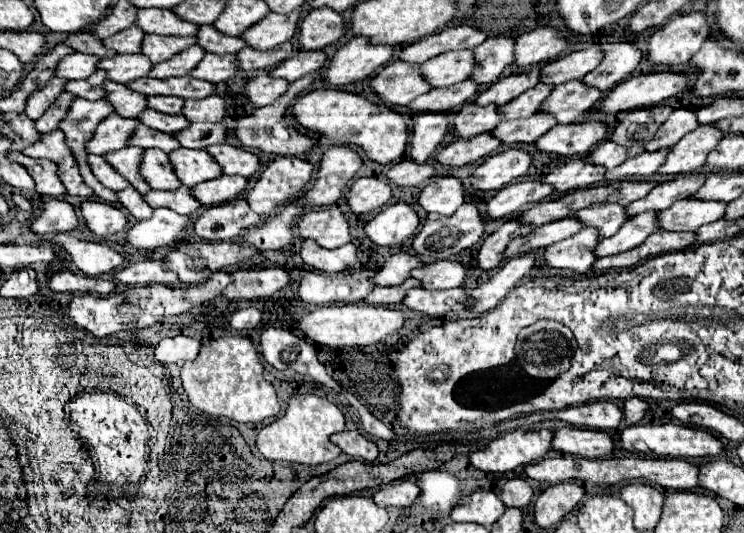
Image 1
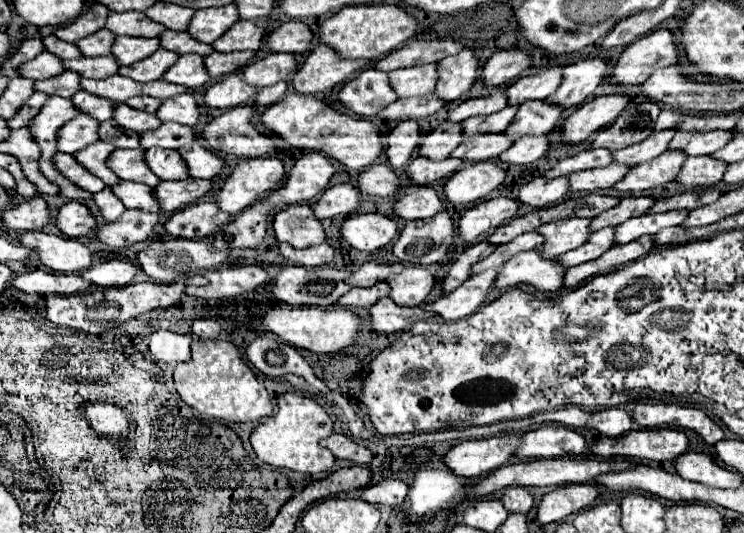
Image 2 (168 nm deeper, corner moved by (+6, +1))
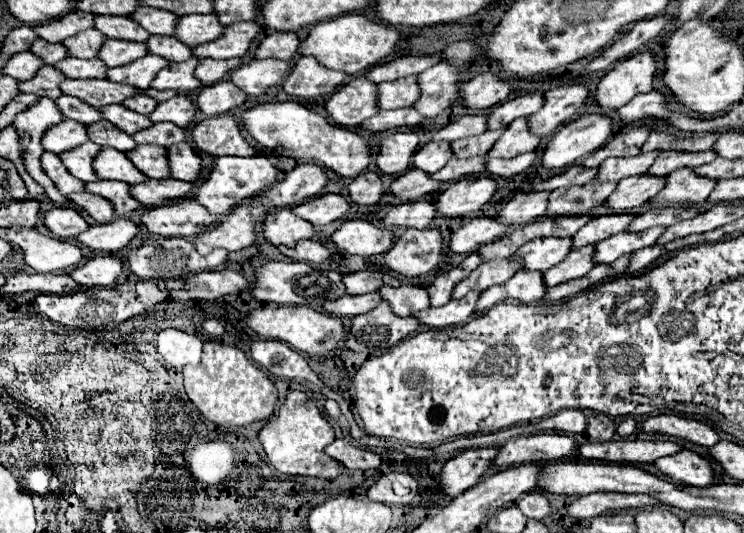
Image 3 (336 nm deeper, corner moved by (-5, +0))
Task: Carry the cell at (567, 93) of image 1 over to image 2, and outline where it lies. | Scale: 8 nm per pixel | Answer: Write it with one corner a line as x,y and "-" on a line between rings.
523,103
509,127
507,135
543,135
559,127
563,117
561,107
549,107
549,103

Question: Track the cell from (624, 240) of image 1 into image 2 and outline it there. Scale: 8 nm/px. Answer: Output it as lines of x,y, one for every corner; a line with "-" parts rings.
601,229
597,233
591,233
589,239
573,249
573,251
567,251
563,255
557,257
557,263
563,267
563,269
571,269
575,265
581,265
581,263
587,263
587,261
593,261
597,259
601,253
605,253
609,247
613,247
613,229

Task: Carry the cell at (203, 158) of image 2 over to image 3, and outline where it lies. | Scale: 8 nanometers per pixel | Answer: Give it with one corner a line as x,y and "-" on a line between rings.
174,144
168,148
168,160
170,160
170,170
176,180
186,180
186,182
196,182
202,174
202,158
198,152
188,144

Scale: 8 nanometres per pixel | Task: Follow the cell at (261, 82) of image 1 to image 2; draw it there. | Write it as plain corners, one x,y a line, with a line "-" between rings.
229,75
207,87
203,95
203,105
209,109
233,109
245,103
255,93
257,89
249,87
239,75

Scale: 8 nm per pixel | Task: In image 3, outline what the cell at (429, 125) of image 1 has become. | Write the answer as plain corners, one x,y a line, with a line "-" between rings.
398,130
382,138
376,164
382,174
396,176
410,168
416,150
418,150
418,136
412,130

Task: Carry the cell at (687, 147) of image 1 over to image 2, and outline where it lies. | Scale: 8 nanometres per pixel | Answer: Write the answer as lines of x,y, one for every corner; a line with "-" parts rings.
665,151
657,159
631,167
629,173
613,185
613,189
627,193
655,189
665,183
671,183
677,177
677,167
681,167
683,159
687,159
687,155
681,155
681,151

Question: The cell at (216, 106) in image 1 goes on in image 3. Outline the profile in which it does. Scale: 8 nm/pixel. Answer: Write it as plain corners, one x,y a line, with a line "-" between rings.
184,94
174,96
168,102
160,102
158,108
150,114
152,122
174,122
176,126
188,128
196,120
196,106

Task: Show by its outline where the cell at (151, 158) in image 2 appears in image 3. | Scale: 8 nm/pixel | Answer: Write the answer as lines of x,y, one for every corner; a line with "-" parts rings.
136,146
134,150
126,152
126,156
148,178
158,178
158,180
160,178
170,178
166,148
160,148
160,146

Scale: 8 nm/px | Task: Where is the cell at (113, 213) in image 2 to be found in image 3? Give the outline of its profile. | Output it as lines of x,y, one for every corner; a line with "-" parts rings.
82,192
82,194
68,196
68,200
82,206
98,224
106,224
106,222
116,220
116,212
112,212
112,204
108,204
108,200
104,200
102,196
88,196

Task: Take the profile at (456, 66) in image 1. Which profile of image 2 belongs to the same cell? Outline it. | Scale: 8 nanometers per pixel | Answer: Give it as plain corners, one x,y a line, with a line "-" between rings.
435,63
397,69
389,73
389,85
397,93
397,97
413,97
413,95
433,95
433,79
437,75

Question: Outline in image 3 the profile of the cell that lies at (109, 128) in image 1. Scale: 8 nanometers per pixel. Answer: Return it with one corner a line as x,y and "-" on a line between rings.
62,120
60,124
52,126
46,134
44,134
44,150
60,154
66,150
72,150
80,144
86,144
90,140
88,136
88,128
86,124
80,124
76,120

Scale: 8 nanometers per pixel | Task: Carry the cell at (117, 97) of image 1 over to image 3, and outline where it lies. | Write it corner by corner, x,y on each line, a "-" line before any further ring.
60,96
56,100
56,106
64,112
66,118
72,118
82,124
92,124
102,120
102,112
98,108
92,108
90,104
84,104
82,100
76,100
74,96

